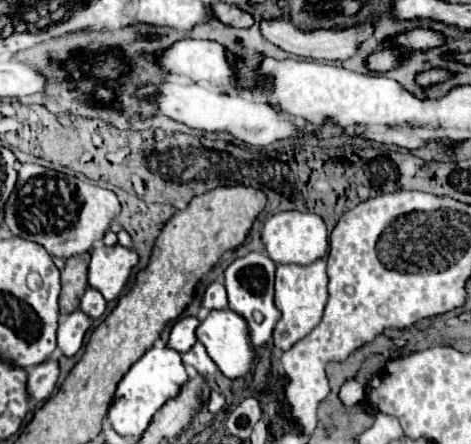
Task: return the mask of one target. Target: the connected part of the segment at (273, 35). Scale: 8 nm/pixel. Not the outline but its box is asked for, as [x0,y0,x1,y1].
[260,17,374,59]

